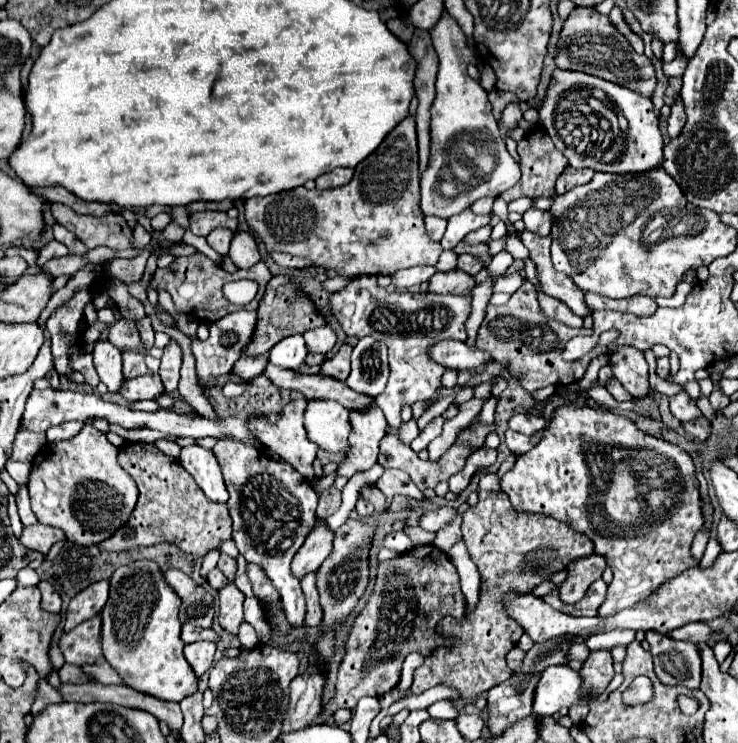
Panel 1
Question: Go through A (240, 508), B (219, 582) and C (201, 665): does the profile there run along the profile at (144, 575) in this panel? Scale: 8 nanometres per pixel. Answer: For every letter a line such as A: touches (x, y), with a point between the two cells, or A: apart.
A: apart
B: apart
C: touches (188, 663)

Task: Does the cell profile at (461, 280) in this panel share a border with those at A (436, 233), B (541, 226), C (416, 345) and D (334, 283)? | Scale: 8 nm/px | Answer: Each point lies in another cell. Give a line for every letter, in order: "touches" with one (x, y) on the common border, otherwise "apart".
A: apart
B: apart
C: touches (446, 293)
D: apart

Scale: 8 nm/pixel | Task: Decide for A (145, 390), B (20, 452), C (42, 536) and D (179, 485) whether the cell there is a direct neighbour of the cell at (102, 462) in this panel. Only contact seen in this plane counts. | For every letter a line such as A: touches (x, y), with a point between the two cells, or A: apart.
A: apart
B: touches (38, 452)
C: touches (53, 526)
D: touches (137, 498)

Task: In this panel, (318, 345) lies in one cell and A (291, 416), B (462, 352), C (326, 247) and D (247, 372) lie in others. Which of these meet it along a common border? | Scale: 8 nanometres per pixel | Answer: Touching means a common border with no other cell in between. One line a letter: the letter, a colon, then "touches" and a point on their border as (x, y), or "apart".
A: apart
B: apart
C: apart
D: apart

